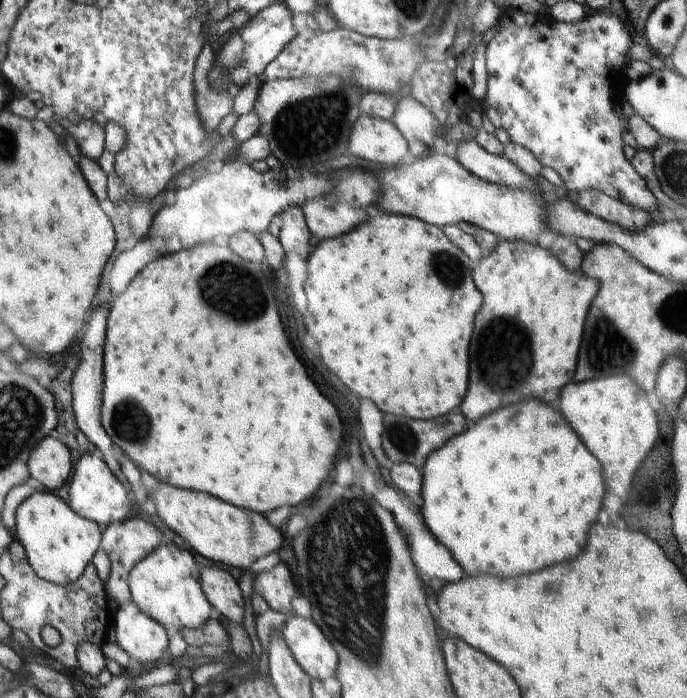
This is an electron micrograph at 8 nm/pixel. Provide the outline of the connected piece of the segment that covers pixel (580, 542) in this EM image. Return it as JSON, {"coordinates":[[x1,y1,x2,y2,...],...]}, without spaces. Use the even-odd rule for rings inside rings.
{"coordinates":[[532,398,504,408,480,418,480,426,474,424,474,428,449,438,442,448,429,454,422,472,424,522,430,532,444,542,468,576,520,576,542,570,546,564,578,556,576,552,584,550,590,528,598,518,602,498,606,494,604,470,600,468,600,462,592,456,592,452,588,452,584,442,572,432,558,410],[474,468,478,468,484,476,490,476,484,480,490,492,474,492]]}

